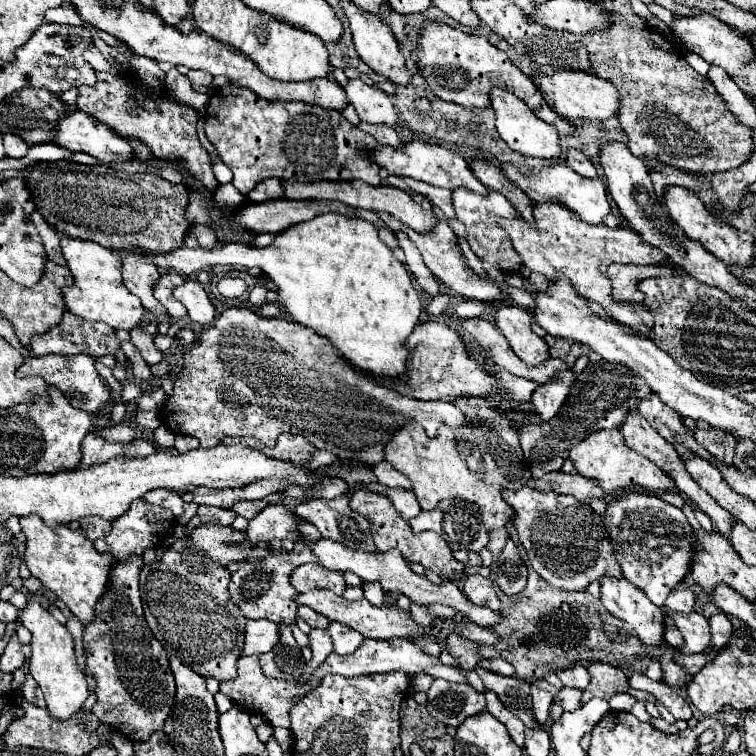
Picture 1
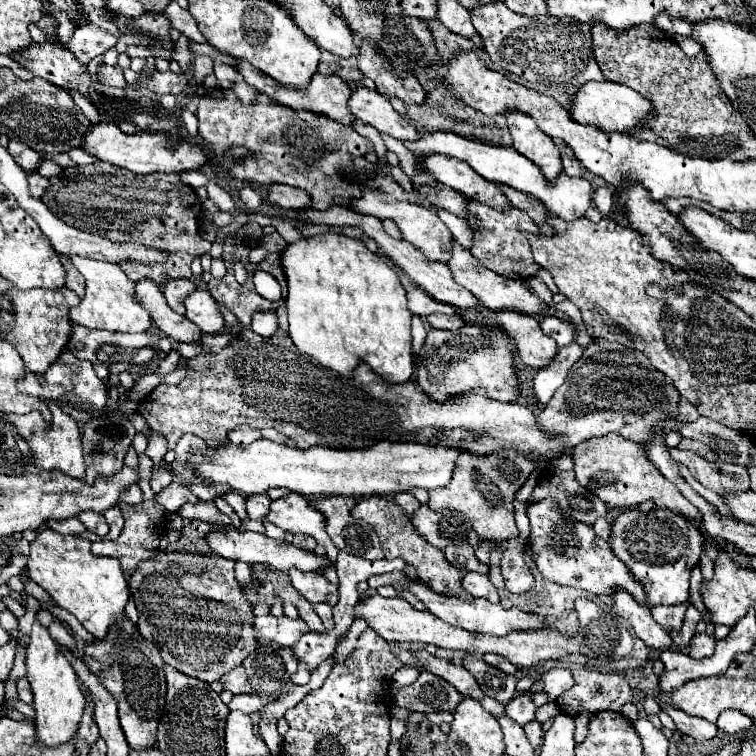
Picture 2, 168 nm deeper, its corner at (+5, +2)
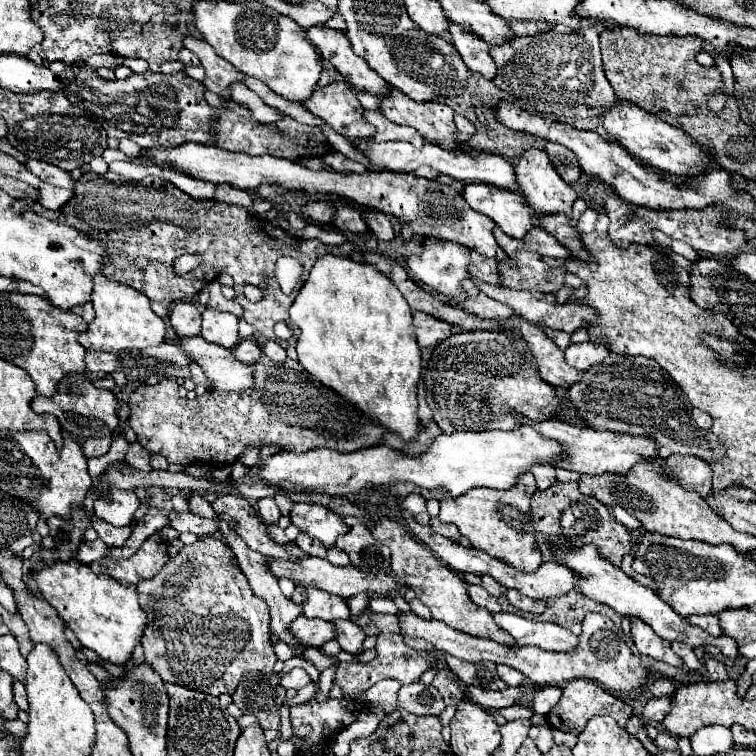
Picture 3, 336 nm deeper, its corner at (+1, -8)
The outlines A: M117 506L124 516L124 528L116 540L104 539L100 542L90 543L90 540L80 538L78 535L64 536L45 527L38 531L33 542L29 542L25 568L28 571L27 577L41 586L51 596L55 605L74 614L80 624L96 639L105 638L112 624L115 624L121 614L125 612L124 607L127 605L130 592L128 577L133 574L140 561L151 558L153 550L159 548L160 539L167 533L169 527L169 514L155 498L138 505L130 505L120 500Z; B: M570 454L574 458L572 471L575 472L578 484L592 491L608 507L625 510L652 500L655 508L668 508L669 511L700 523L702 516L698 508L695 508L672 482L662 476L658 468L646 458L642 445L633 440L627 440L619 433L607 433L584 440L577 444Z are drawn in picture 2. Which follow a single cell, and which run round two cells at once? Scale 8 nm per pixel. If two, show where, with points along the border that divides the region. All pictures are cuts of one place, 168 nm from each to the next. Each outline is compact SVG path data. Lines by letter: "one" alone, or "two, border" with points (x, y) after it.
A: two, border (91, 543), (90, 549), (97, 555), (108, 555), (116, 558), (122, 573), (127, 578)
B: one

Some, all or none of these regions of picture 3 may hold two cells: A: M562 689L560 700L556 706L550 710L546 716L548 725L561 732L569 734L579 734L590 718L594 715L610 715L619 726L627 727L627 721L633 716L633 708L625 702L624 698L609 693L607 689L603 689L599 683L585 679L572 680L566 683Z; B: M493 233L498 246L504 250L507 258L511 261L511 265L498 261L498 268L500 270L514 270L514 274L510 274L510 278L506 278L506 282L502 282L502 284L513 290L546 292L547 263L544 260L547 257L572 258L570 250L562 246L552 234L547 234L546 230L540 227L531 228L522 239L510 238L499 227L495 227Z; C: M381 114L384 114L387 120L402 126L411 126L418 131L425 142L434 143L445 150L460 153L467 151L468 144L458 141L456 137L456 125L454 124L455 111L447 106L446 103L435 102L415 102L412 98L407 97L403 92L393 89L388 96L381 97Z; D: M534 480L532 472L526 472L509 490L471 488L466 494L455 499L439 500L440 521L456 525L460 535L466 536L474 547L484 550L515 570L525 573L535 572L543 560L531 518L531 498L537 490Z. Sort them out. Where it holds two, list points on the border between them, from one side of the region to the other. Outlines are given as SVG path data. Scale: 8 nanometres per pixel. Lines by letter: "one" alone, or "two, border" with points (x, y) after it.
A: one
B: one
C: one
D: one

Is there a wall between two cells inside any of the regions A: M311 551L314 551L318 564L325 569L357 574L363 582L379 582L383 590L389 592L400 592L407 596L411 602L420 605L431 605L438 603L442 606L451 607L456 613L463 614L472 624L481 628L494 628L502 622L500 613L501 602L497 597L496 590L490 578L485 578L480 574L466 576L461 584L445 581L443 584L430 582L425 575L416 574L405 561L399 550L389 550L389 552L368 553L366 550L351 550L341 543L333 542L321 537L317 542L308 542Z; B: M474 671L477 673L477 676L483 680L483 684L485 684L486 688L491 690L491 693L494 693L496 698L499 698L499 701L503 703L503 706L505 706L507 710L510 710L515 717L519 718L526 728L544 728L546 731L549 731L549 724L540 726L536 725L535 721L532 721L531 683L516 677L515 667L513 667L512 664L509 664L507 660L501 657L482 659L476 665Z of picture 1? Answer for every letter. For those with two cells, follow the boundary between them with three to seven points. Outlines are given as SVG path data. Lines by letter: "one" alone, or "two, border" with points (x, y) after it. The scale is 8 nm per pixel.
A: two, border (460, 584), (462, 592), (471, 601), (499, 611)
B: two, border (477, 665), (502, 675), (515, 676)

